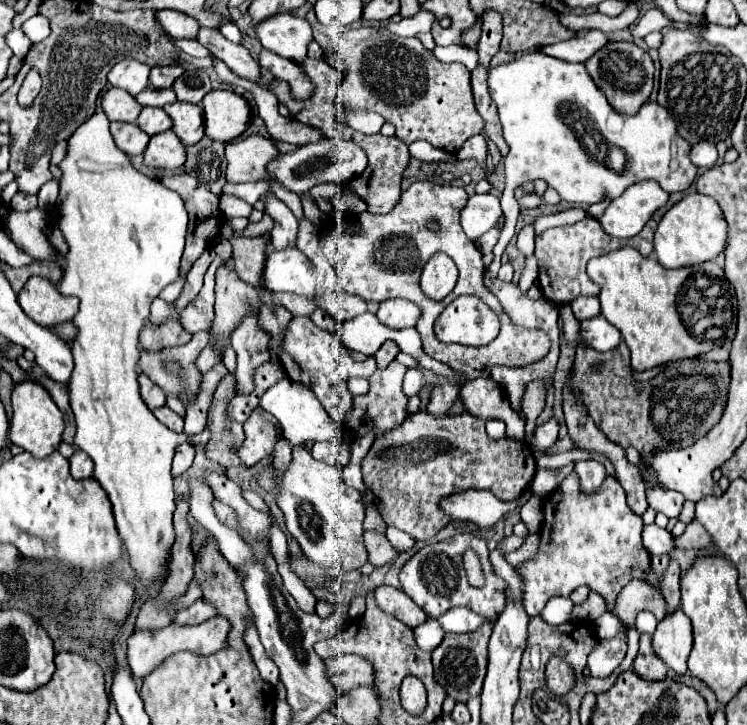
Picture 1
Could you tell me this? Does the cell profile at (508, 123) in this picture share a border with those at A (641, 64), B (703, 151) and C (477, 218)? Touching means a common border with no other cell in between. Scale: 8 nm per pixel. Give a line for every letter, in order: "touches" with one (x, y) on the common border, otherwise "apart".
A: touches (606, 98)
B: touches (691, 159)
C: touches (500, 207)

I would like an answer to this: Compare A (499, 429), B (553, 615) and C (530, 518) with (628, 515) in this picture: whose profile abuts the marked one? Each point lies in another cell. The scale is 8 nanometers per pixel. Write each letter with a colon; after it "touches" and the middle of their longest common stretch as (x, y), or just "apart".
A: apart
B: touches (551, 598)
C: touches (543, 516)

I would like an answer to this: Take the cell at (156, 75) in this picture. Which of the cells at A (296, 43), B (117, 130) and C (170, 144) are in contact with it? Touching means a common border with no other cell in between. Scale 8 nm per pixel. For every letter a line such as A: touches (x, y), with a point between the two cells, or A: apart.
A: apart
B: apart
C: apart

